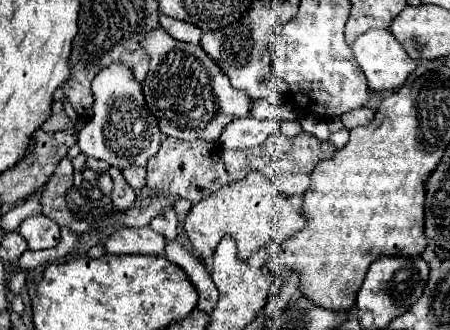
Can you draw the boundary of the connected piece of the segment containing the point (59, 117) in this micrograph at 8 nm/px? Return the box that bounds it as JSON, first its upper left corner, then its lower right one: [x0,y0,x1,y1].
[41,93,69,131]

